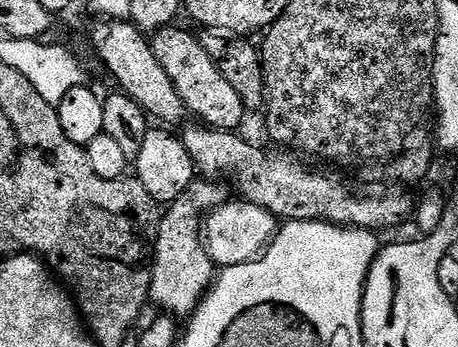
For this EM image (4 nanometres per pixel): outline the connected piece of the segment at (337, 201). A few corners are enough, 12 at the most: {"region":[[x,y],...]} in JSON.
{"region":[[185,127],[197,173],[277,221],[396,228],[403,187],[355,188],[220,128]]}

